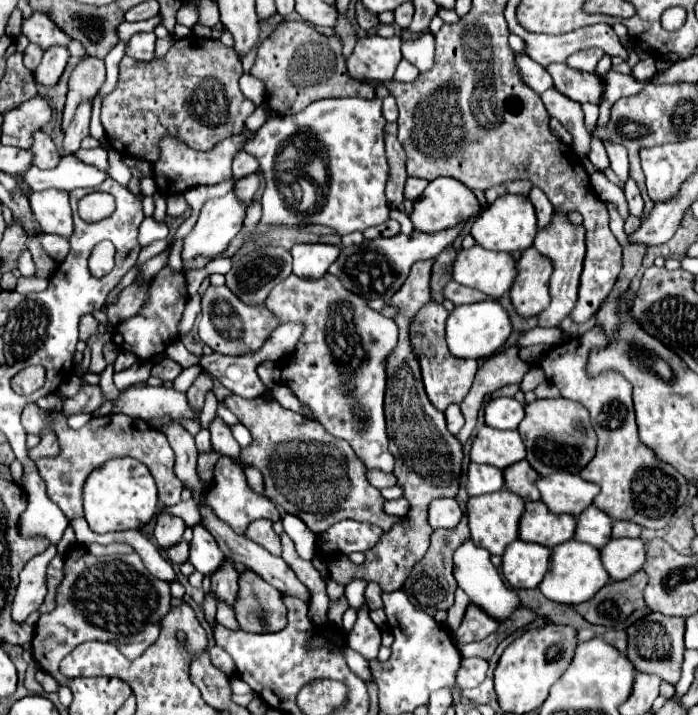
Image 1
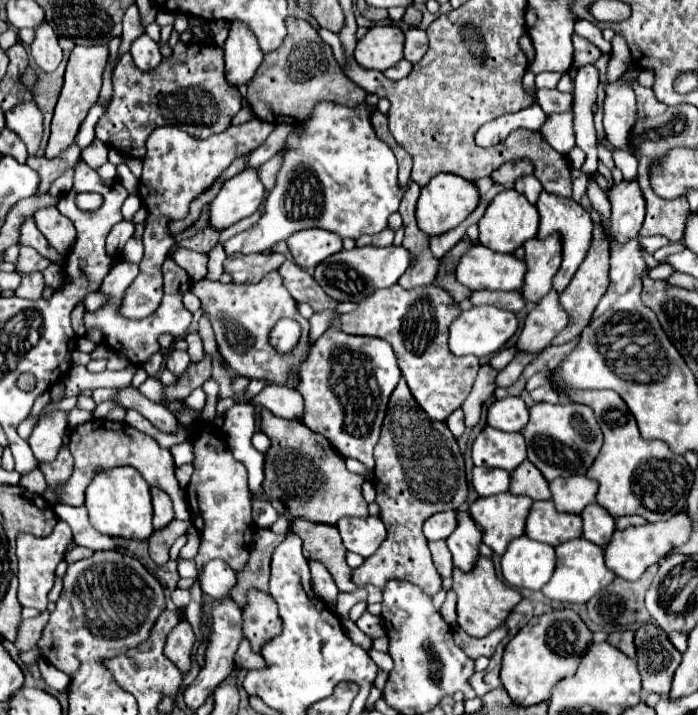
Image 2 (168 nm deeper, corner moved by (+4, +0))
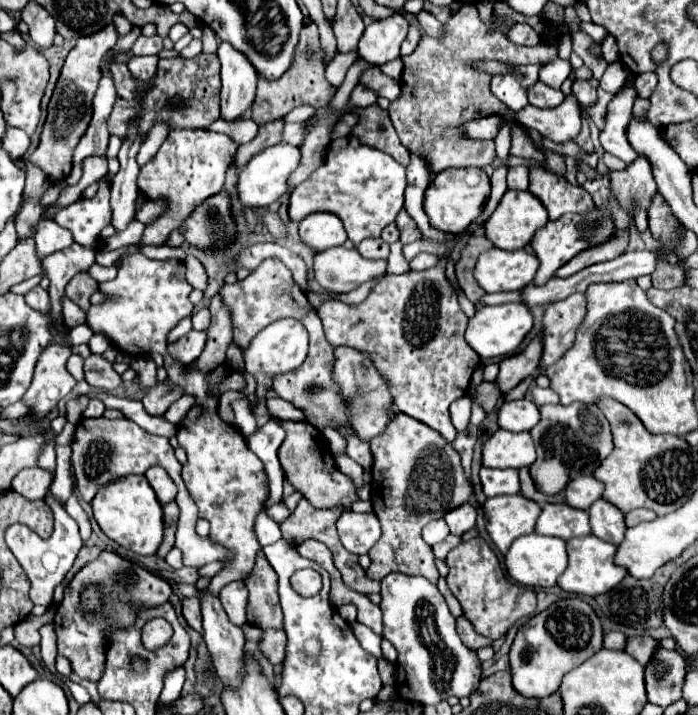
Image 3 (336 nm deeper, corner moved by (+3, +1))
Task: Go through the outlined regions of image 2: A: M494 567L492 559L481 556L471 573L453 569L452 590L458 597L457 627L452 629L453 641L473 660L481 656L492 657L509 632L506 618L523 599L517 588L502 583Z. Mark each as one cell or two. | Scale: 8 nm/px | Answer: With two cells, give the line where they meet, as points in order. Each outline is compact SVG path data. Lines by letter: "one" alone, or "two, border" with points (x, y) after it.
A: two, border (505, 620), (482, 637), (468, 635), (460, 627), (457, 627)

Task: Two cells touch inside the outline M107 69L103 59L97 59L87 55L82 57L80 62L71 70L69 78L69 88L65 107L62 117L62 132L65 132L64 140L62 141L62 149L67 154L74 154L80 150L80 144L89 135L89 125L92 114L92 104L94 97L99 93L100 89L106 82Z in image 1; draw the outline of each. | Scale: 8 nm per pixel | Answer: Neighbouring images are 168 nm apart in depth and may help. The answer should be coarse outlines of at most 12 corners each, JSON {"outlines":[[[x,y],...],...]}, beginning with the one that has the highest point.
{"outlines":[[[87,55],[71,70],[62,117],[70,126],[80,103],[106,82],[103,59]],[[92,100],[80,103],[66,128],[62,149],[80,150],[89,135]]]}

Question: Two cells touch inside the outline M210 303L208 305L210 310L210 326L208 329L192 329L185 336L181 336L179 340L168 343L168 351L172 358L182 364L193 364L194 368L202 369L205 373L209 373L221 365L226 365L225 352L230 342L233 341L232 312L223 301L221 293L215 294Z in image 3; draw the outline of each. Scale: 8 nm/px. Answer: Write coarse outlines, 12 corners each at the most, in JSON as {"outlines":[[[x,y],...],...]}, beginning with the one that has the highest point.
{"outlines":[[[221,293],[210,303],[207,343],[194,368],[226,365],[233,341],[232,312]],[[206,329],[168,343],[172,358],[193,364],[207,343]]]}

